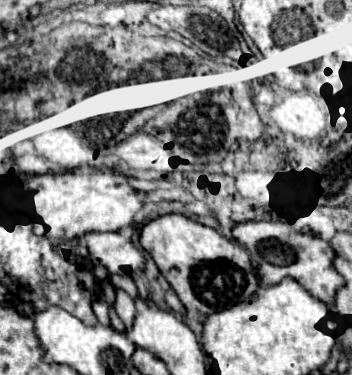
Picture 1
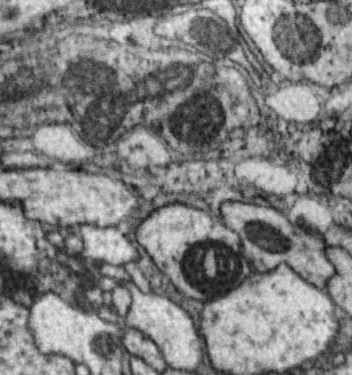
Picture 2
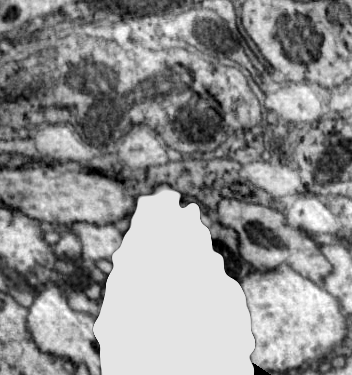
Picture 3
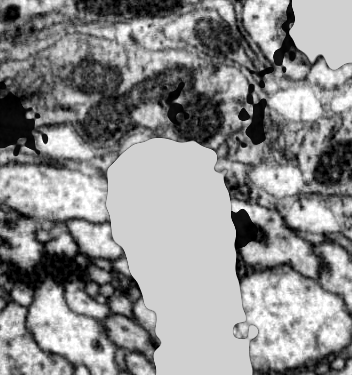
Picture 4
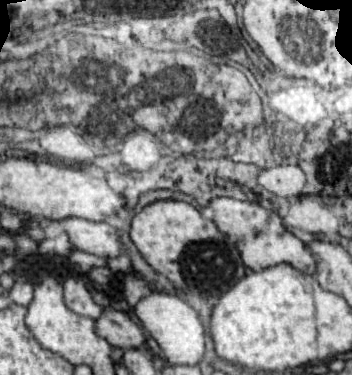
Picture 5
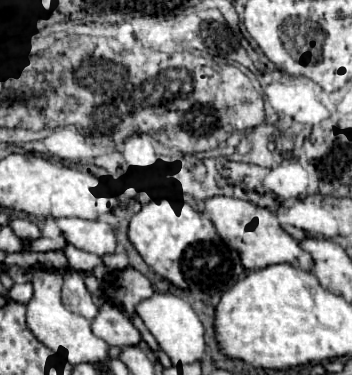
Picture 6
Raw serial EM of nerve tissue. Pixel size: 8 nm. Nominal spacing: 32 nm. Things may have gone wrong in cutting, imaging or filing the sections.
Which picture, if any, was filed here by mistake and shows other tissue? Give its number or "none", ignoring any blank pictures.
none

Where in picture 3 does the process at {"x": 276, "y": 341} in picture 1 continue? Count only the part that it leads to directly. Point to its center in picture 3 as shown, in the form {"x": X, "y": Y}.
{"x": 272, "y": 322}

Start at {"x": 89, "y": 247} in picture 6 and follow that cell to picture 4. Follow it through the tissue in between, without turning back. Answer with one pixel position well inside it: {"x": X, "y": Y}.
{"x": 97, "y": 240}

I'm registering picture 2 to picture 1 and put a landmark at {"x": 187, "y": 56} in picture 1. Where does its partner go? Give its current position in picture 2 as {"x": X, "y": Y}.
{"x": 189, "y": 62}

